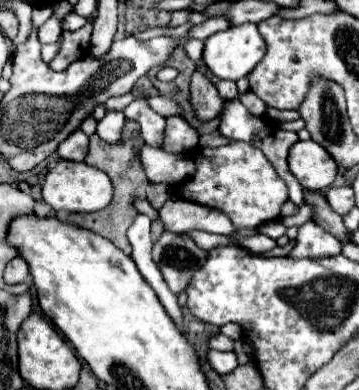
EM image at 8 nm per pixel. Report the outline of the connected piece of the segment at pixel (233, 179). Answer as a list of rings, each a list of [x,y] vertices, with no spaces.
[[[231,141],[219,148],[195,148],[197,170],[189,178],[181,192],[189,200],[199,202],[209,208],[219,208],[229,216],[235,228],[257,228],[263,222],[277,220],[281,206],[289,200],[287,184],[277,176],[275,168],[269,164],[263,152],[242,141]]]

